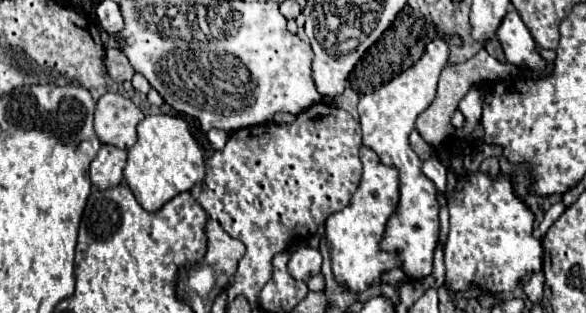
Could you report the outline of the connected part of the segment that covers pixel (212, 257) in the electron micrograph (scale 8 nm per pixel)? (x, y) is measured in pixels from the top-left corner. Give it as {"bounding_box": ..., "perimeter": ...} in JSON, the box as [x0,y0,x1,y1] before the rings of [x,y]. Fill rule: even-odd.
{"bounding_box":[201,219,245,279],"perimeter":[[[215,219],[207,221],[205,227],[207,233],[207,255],[203,257],[201,263],[211,263],[215,267],[217,275],[225,275],[231,279],[237,271],[237,263],[245,253],[245,245],[231,237],[227,231],[223,231],[221,223]]]}

